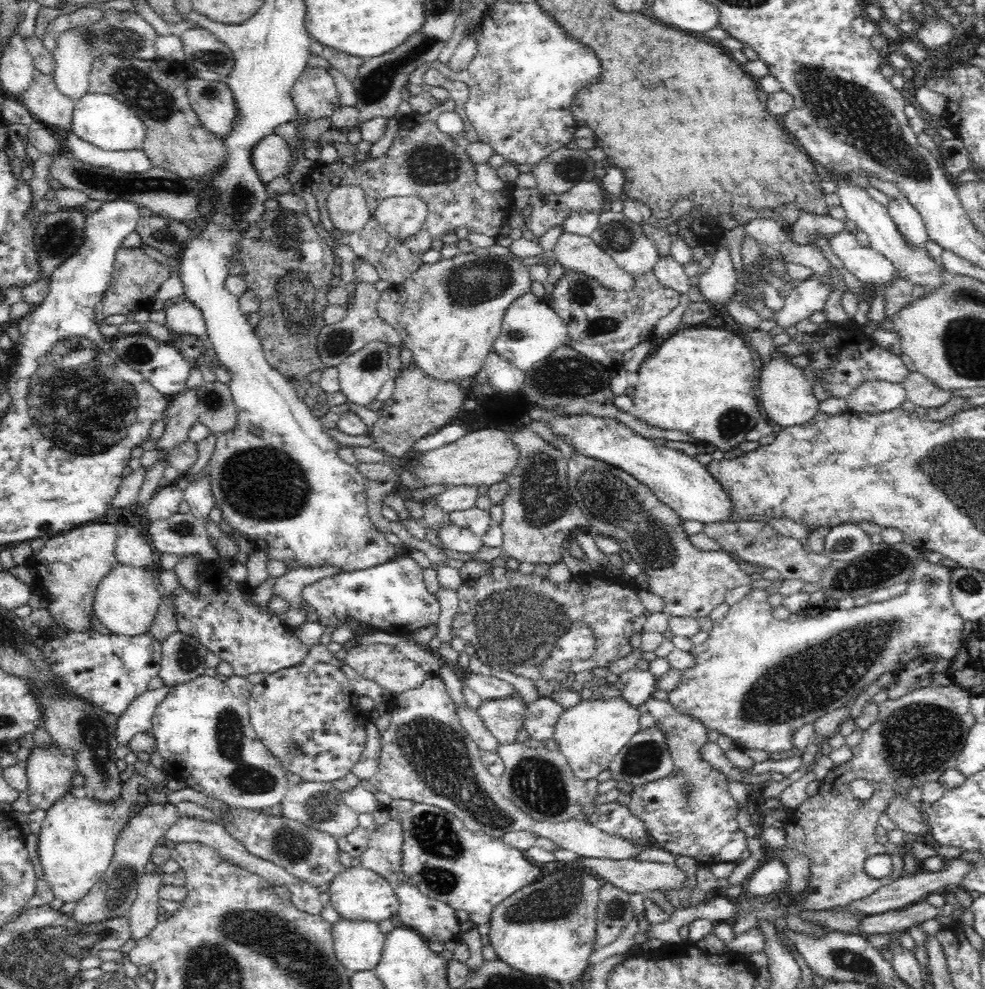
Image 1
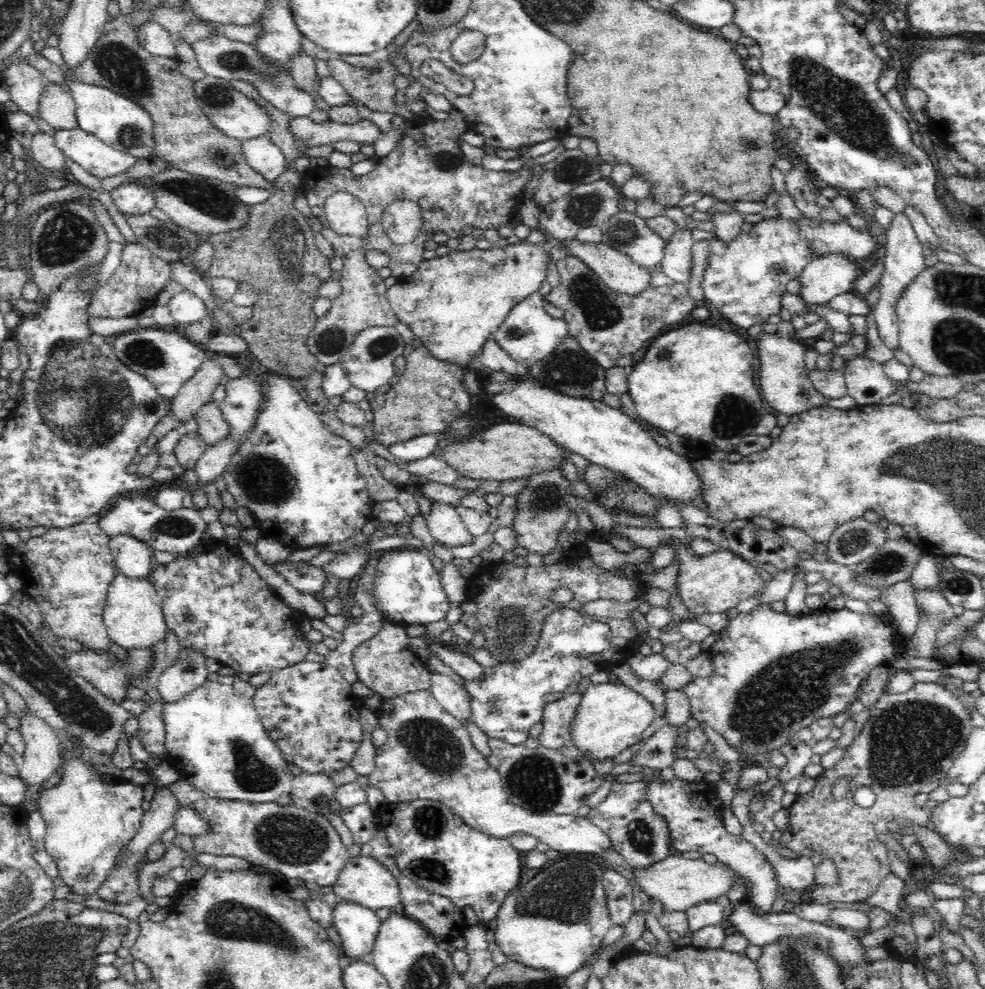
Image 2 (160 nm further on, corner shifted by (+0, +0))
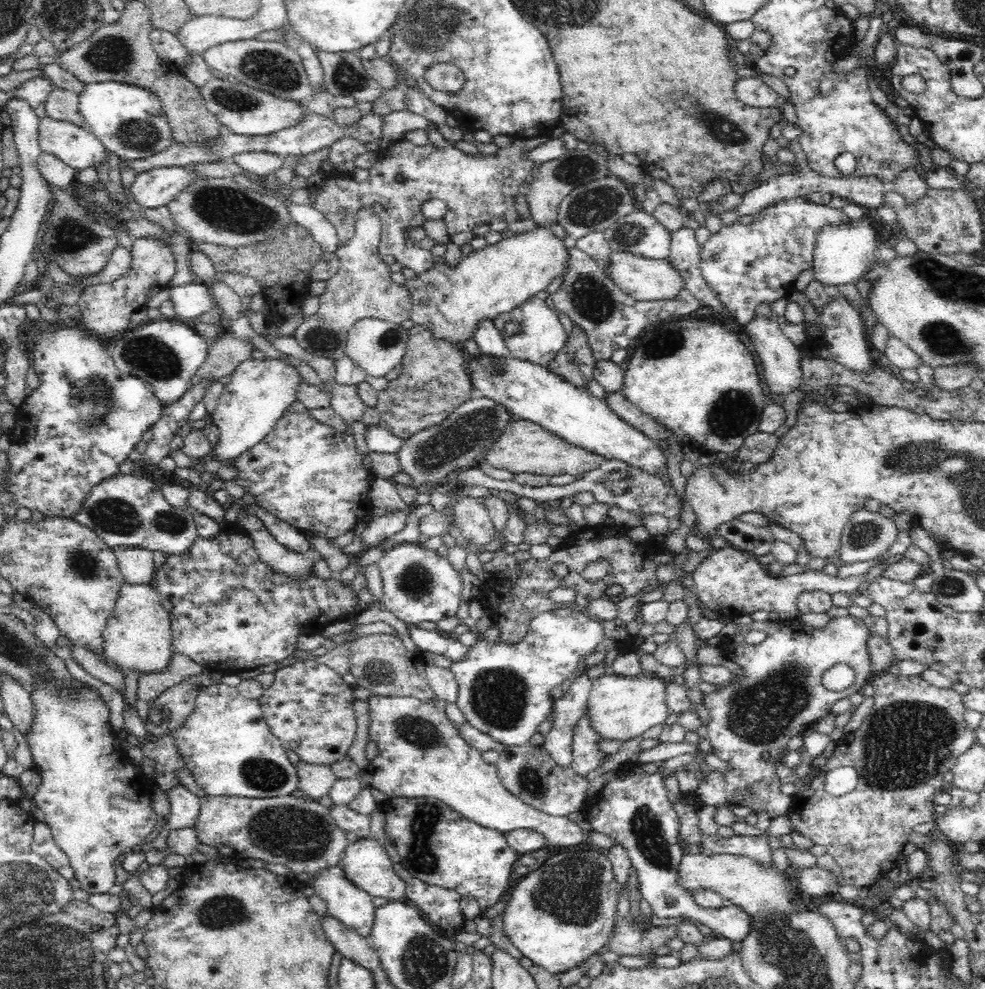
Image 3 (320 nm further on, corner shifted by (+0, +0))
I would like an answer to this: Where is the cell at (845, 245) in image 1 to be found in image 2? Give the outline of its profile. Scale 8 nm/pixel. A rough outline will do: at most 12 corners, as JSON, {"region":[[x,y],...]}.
{"region":[[779,214],[710,240],[701,283],[740,328],[781,311],[818,254],[864,270],[868,230]]}

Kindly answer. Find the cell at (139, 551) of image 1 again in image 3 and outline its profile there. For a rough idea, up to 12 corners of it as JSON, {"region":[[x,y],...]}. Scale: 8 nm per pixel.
{"region":[[111,547],[126,583],[150,584],[153,551]]}

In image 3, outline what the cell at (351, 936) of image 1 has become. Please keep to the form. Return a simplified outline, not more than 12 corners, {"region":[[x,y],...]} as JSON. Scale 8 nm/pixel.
{"region":[[342,864],[322,869],[309,886],[328,915],[368,938],[377,908],[346,880]]}

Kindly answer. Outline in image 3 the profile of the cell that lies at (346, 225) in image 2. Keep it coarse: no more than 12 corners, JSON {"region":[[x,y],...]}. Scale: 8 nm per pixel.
{"region":[[361,209],[318,311],[294,329],[304,350],[346,355],[363,318],[399,326],[410,293],[379,258],[382,228]]}

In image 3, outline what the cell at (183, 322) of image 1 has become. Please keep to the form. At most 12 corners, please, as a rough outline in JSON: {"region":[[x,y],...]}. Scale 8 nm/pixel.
{"region":[[199,281],[170,287],[175,318],[187,323],[214,304]]}

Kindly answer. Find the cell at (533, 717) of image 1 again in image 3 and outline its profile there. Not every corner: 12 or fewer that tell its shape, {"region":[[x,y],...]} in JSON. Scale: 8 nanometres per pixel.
{"region":[[580,674],[554,700],[542,747],[571,766],[574,729],[586,712],[593,681]]}

